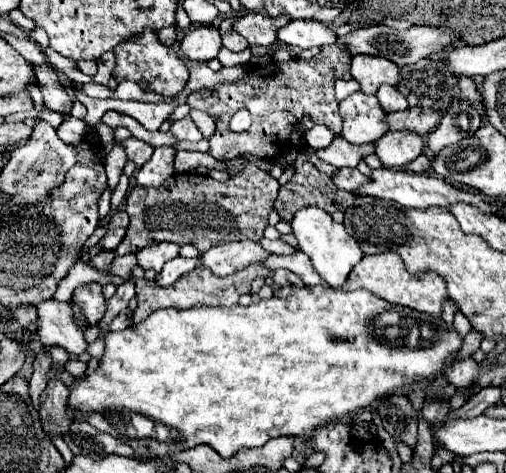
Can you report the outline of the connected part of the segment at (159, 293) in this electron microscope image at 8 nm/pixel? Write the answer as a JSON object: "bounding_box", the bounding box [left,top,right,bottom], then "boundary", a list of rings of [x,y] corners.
{"bounding_box":[134,264,272,324],"boundary":[[[252,264],[240,272],[234,272],[228,276],[216,276],[204,266],[200,266],[192,274],[184,274],[170,286],[158,286],[154,280],[144,280],[144,278],[134,280],[136,298],[138,298],[138,308],[134,310],[134,324],[148,318],[154,310],[166,308],[166,306],[176,306],[176,308],[190,308],[196,304],[204,304],[204,306],[230,306],[232,304],[234,306],[238,304],[238,298],[242,294],[250,294],[250,284],[260,274],[272,274],[272,272],[264,264]]]}

